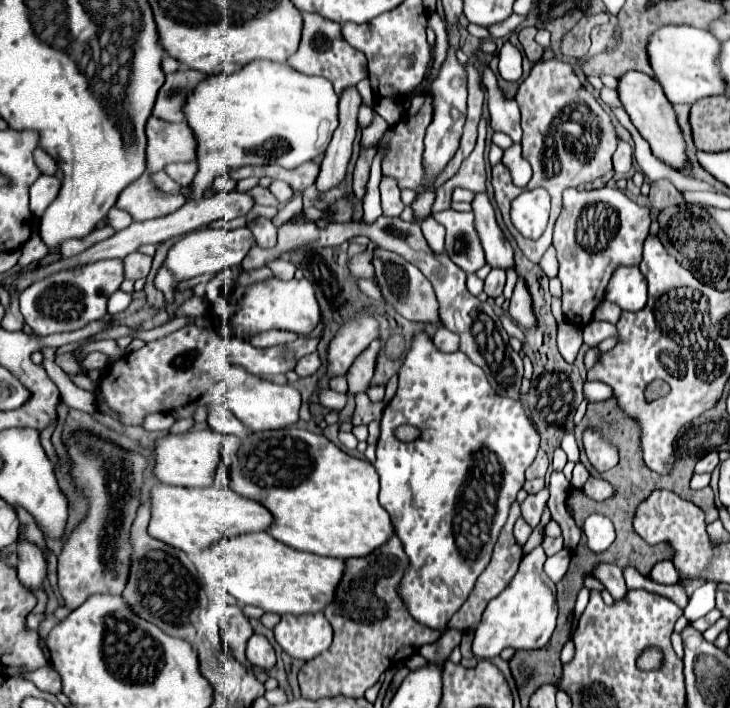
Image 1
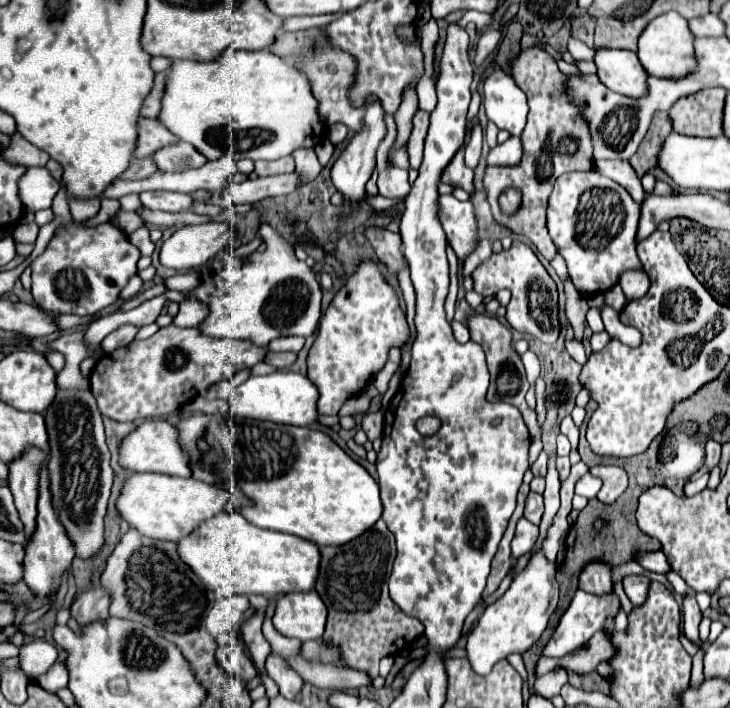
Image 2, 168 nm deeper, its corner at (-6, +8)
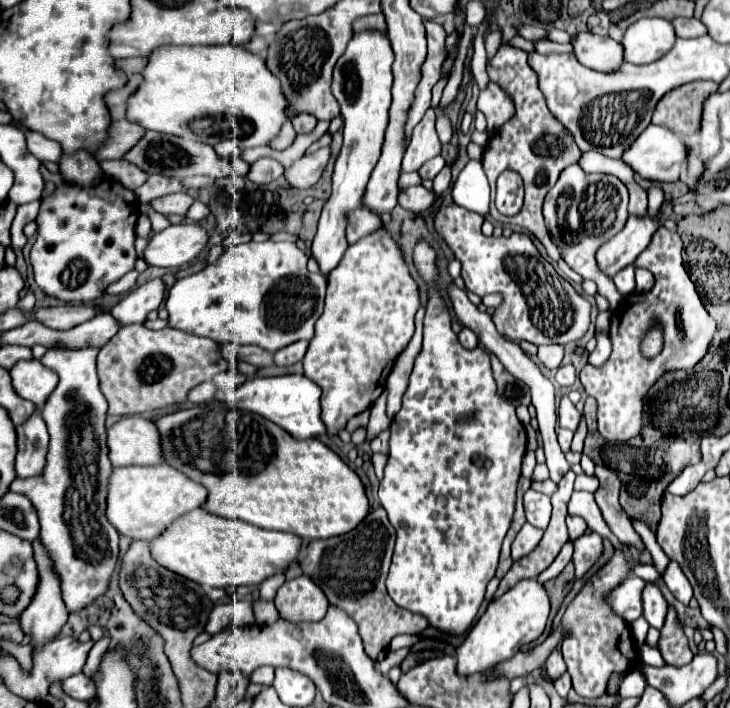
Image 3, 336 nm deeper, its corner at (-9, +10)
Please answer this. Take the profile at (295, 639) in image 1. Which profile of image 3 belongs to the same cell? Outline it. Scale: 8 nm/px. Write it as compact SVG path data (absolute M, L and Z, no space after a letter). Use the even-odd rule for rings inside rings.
M306 574L294 580L286 580L276 592L274 604L280 616L290 622L316 622L328 610L324 592Z

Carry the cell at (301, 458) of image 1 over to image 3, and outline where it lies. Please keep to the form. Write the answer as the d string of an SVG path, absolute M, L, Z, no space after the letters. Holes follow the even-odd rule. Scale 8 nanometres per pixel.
M218 400L166 414L154 424L162 440L164 462L208 490L202 508L210 514L242 520L264 530L290 532L308 540L346 534L368 514L368 498L356 472L316 438L294 440L274 422L254 412L220 404Z

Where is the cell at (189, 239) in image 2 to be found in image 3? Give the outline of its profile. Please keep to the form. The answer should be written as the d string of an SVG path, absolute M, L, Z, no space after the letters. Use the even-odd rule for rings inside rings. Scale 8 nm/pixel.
M172 224L166 230L154 232L144 250L148 266L180 268L188 266L204 250L208 234L198 224Z

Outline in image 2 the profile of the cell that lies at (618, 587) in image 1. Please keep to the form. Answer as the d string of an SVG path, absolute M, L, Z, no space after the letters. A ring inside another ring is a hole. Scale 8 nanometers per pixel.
M625 576L623 578L623 588L627 598L635 604L641 606L647 598L647 588L649 588L649 578L645 576Z

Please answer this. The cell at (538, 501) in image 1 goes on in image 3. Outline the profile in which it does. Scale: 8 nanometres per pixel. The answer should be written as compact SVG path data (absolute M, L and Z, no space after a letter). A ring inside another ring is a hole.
M528 490L524 494L524 510L526 510L526 520L544 530L550 522L550 514L552 514L552 504L550 504L550 496L546 494L538 494L536 490Z

